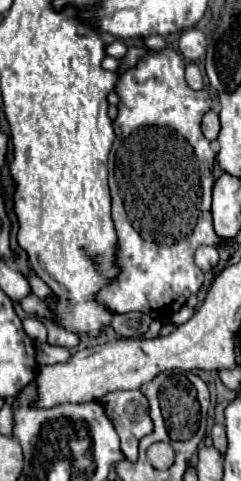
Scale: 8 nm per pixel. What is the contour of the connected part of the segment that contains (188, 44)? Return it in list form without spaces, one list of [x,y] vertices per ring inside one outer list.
[[[190,28],[190,30],[184,30],[182,36],[180,36],[180,52],[184,54],[184,58],[188,60],[200,60],[204,58],[206,54],[206,46],[208,46],[208,40],[206,40],[206,34],[196,30],[196,28]]]

